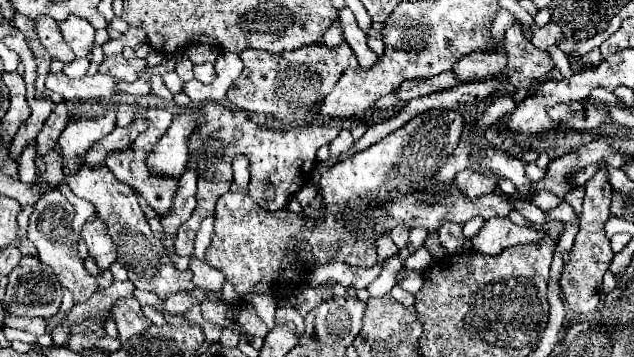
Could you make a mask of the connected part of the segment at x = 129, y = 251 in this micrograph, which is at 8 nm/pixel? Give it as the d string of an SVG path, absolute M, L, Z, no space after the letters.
M81 167L77 175L67 177L67 185L77 197L83 197L95 205L97 217L107 223L109 235L117 247L119 263L127 267L129 281L141 289L151 291L159 299L167 299L169 295L177 291L191 291L195 285L191 283L191 273L177 271L171 263L171 259L165 253L165 247L155 239L139 203L133 195L133 189L125 183L121 183L109 169L105 167Z

